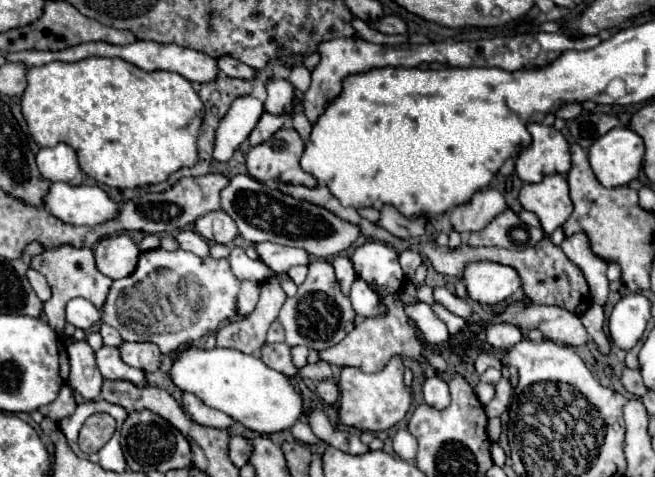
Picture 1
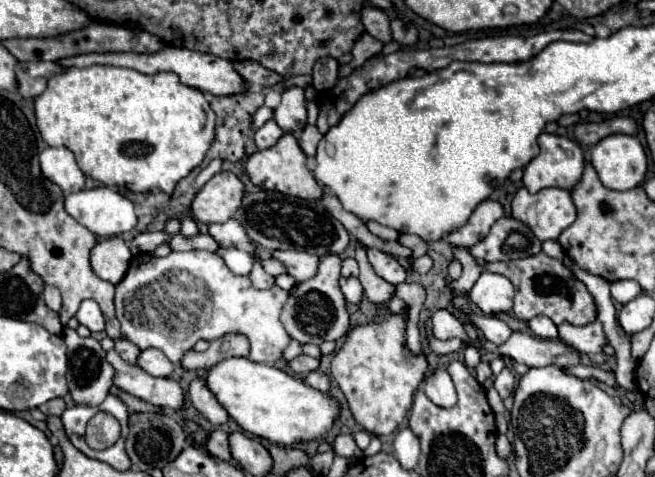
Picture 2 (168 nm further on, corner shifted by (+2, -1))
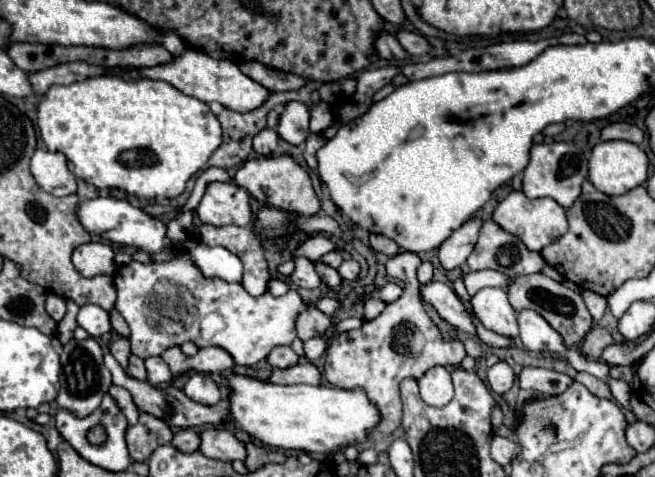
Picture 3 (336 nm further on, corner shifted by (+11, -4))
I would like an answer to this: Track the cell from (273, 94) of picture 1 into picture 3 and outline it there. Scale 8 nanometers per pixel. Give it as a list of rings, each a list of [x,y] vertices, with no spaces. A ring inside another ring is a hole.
[[[302,102],[284,104],[284,110],[278,118],[278,136],[294,146],[304,144],[306,136],[310,134],[308,120],[310,120],[310,114],[306,104]]]

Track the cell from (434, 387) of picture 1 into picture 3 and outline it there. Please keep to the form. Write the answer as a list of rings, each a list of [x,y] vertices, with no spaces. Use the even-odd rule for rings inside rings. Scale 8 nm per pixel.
[[[444,366],[430,368],[418,380],[418,386],[420,386],[420,396],[428,406],[436,406],[436,408],[446,406],[454,396],[450,372]]]

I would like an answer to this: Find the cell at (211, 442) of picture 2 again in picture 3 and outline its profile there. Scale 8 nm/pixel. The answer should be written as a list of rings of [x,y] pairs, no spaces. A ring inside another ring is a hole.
[[[186,428],[186,430],[178,430],[174,434],[174,440],[172,444],[180,450],[180,452],[196,452],[200,448],[200,434],[192,428]]]

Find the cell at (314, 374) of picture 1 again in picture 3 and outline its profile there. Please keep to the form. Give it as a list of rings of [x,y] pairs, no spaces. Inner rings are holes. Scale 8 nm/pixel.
[[[276,346],[270,356],[268,356],[268,362],[272,364],[272,368],[292,368],[292,364],[298,364],[300,358],[298,354],[294,354],[294,350],[290,346]]]

